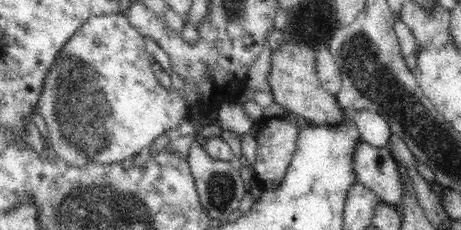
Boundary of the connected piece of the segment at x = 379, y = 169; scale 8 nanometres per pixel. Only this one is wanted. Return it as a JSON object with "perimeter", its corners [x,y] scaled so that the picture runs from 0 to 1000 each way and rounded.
{"perimeter":[[[781,604],[761,661],[761,726],[770,783],[816,835],[826,878],[870,891],[879,813],[842,635],[811,639]]]}

